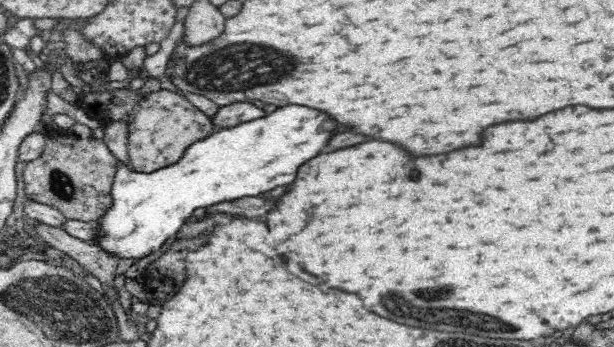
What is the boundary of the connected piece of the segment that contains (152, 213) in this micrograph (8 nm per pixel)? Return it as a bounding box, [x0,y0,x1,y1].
[87,105,335,261]

